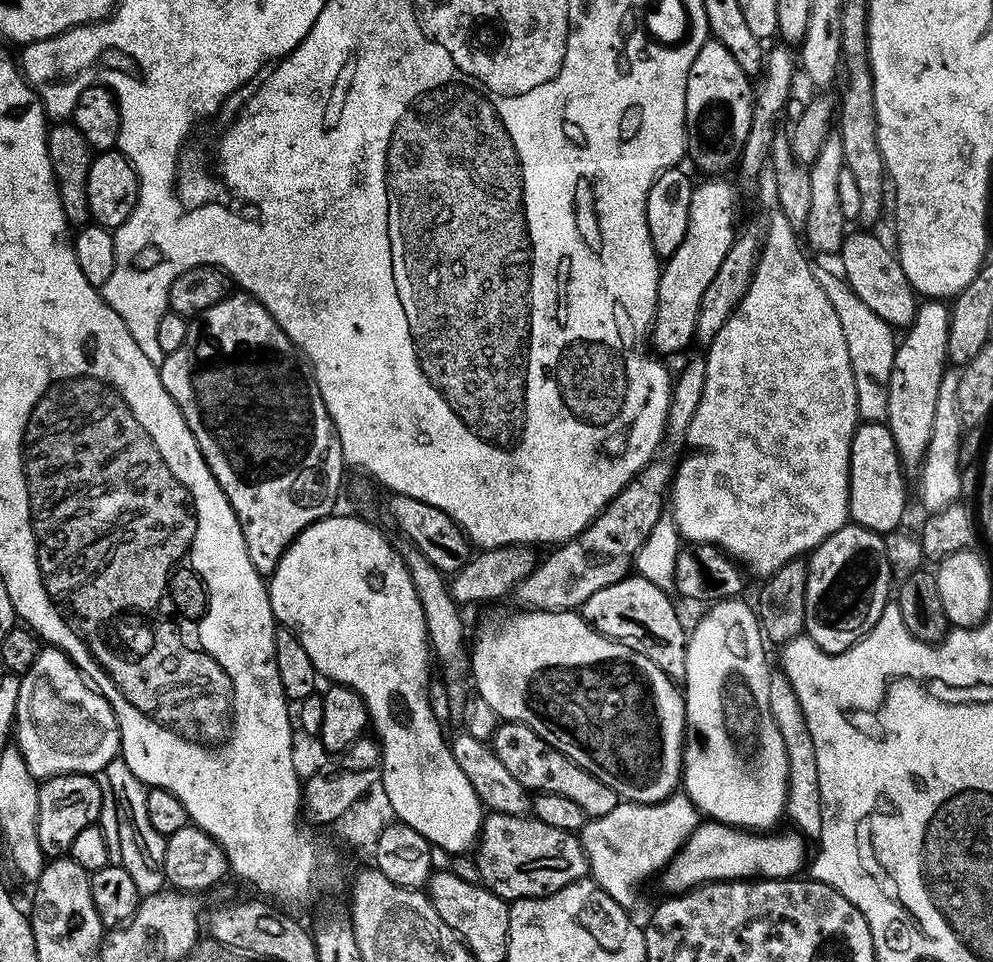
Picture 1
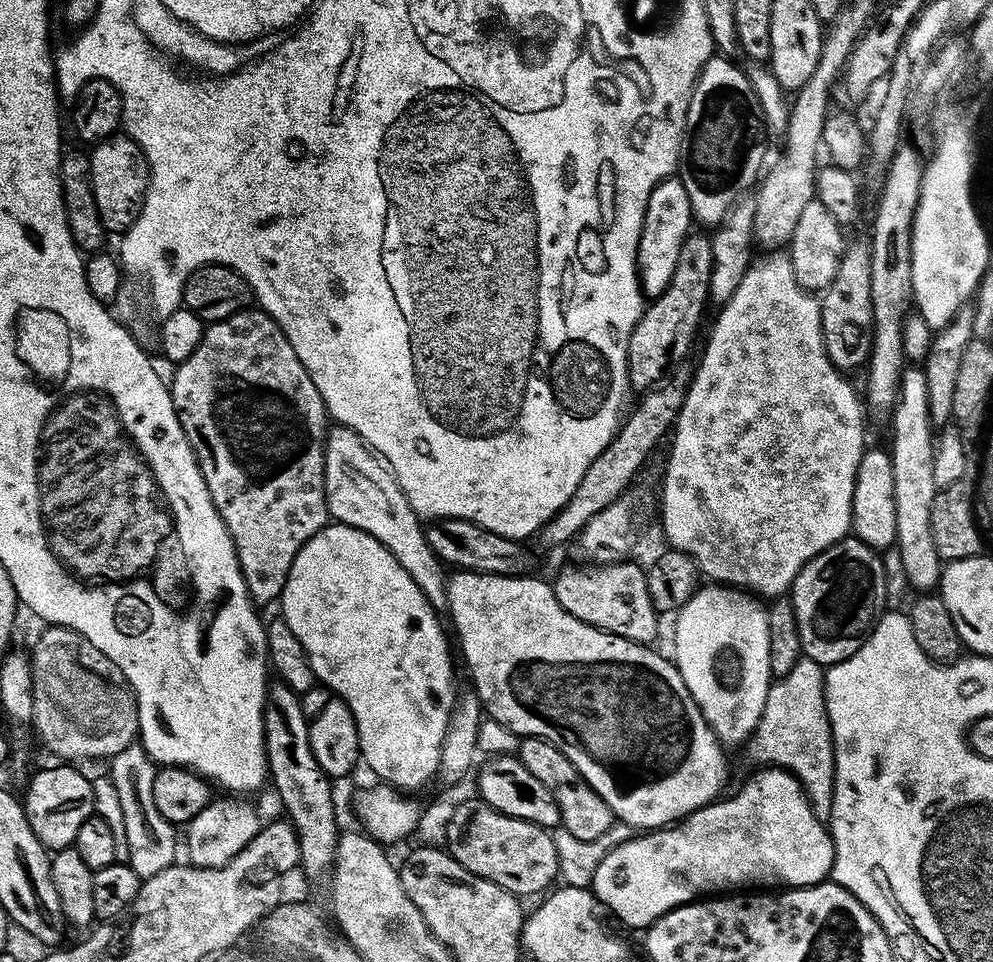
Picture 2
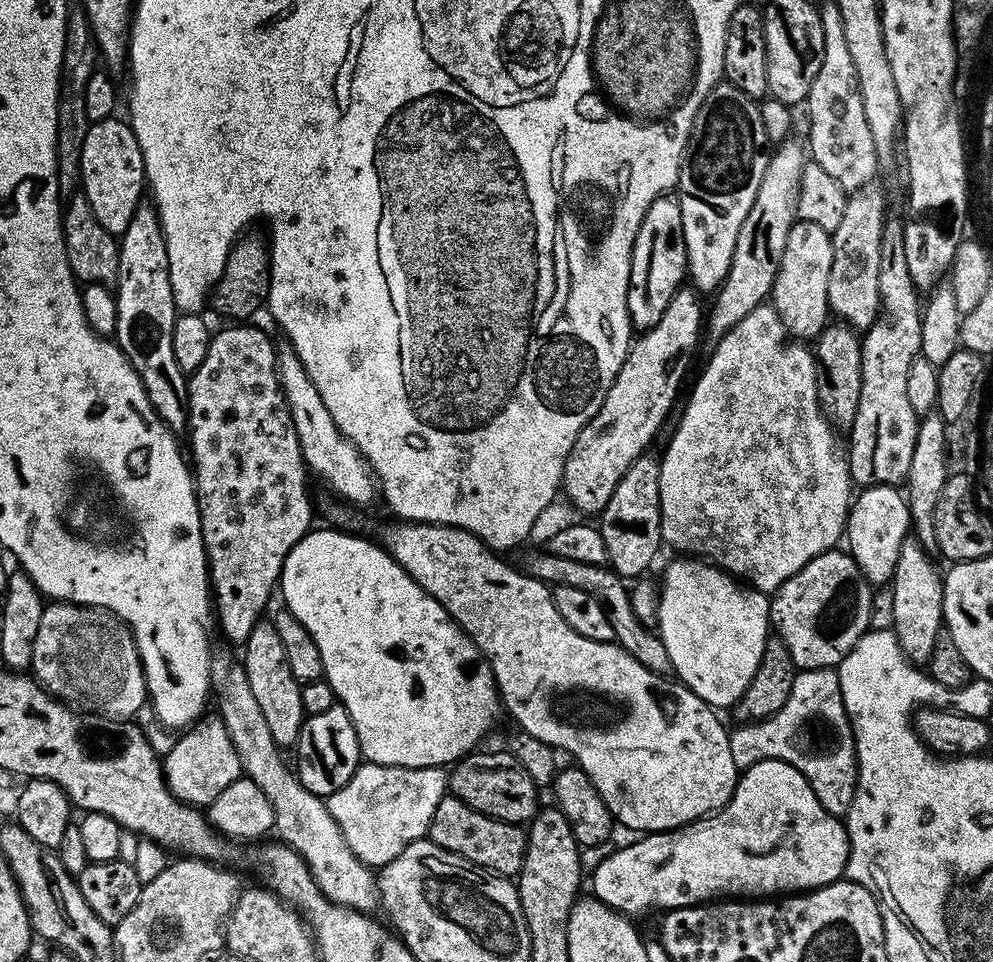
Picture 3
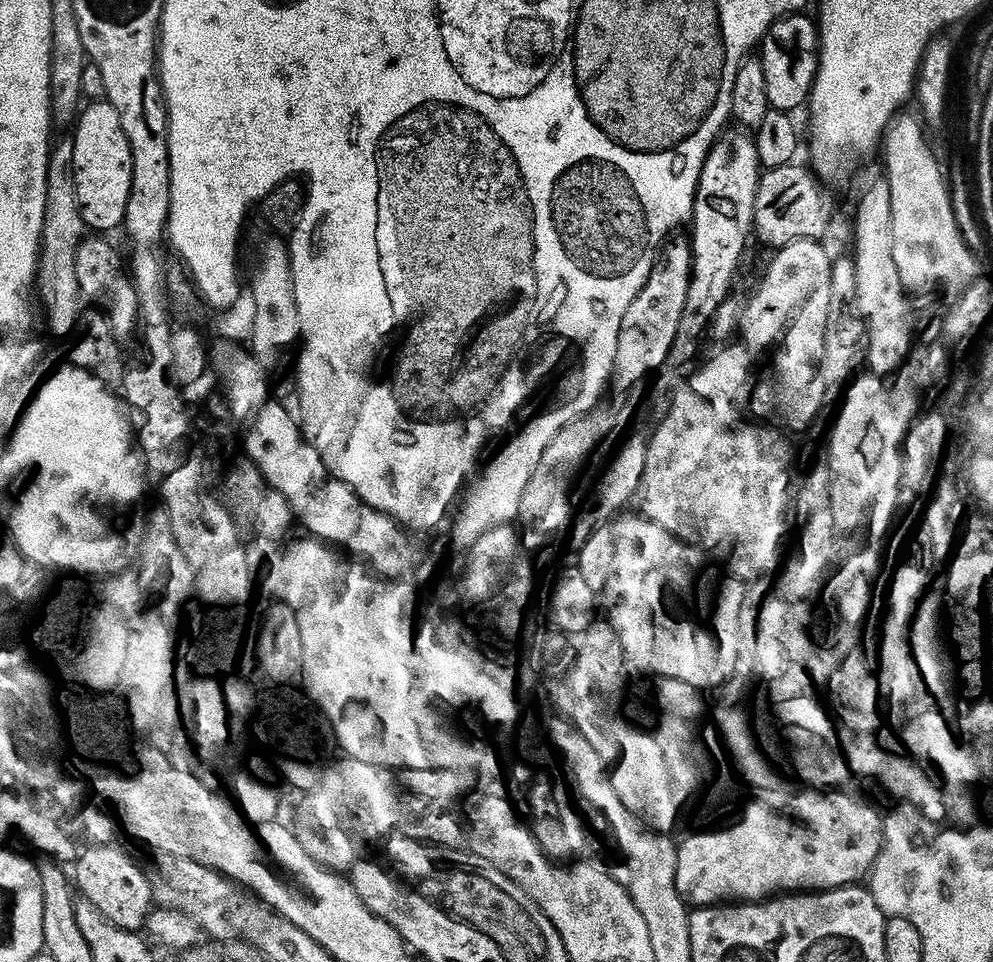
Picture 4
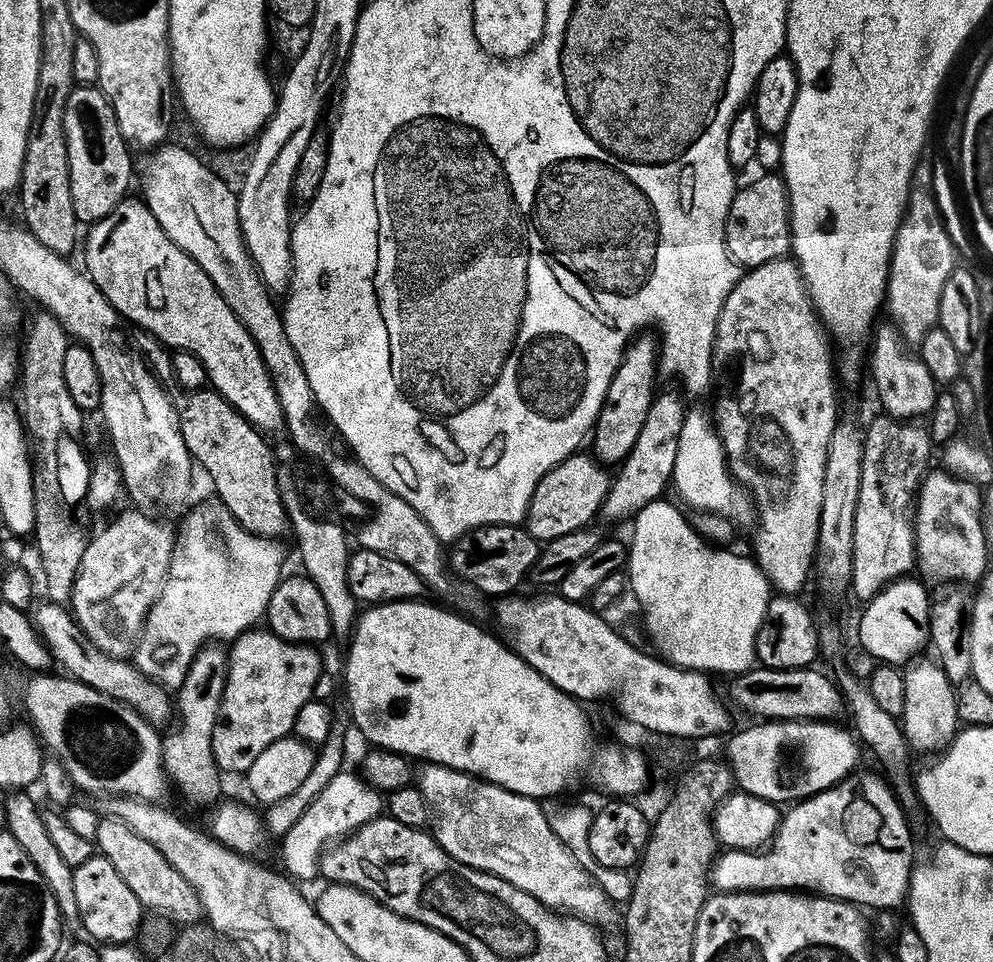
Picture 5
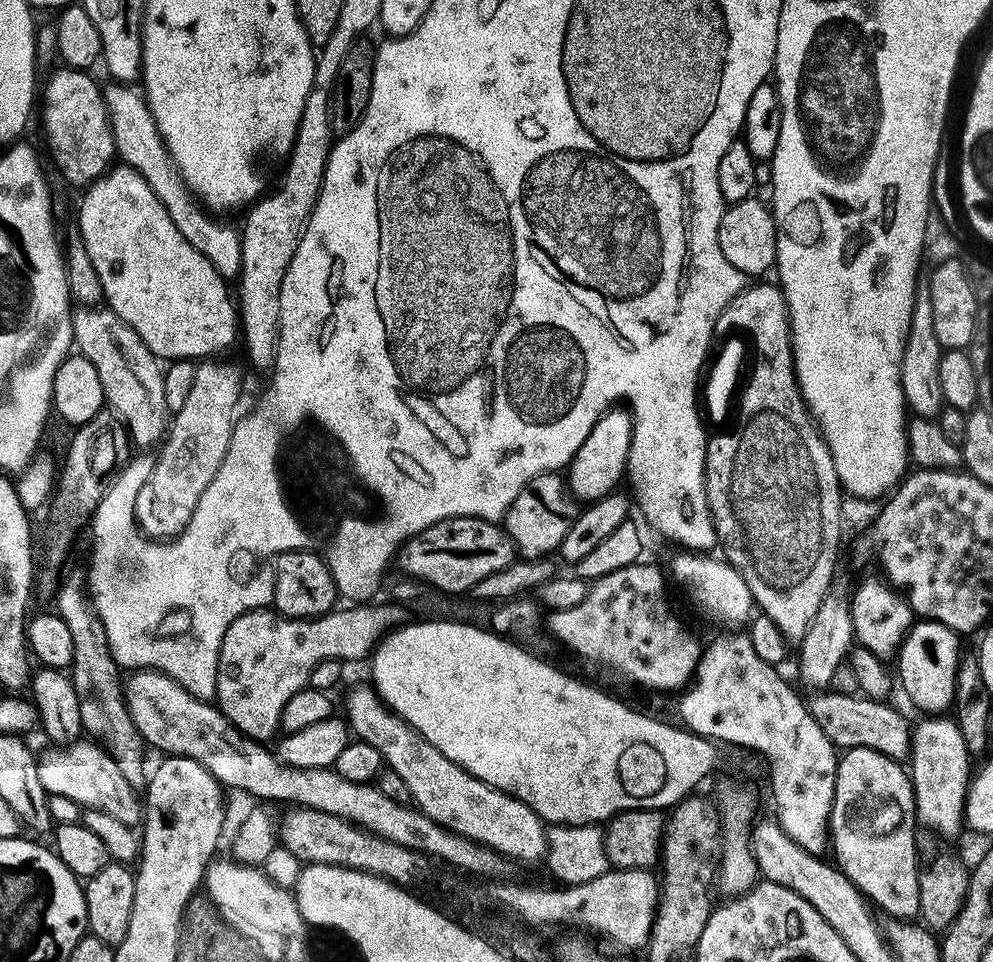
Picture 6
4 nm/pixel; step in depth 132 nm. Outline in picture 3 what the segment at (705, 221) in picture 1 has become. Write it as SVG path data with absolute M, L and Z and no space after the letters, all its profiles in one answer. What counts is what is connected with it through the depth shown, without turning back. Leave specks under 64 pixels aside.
M681 286L670 298L670 306L662 313L658 326L641 331L631 341L626 358L592 421L578 434L574 446L564 463L564 479L562 481L563 495L568 495L568 500L580 512L603 512L606 502L610 502L610 494L614 494L614 486L630 470L630 466L639 457L649 451L648 443L660 432L676 395L680 392L680 383L692 364L692 355L696 347L702 343L702 325L706 320L705 309L700 309L701 293L691 286Z

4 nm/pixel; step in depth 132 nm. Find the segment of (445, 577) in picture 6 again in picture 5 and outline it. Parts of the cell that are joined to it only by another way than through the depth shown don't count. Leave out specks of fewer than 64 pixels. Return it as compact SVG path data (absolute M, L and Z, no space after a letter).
M488 524L484 528L473 528L467 536L460 537L450 548L450 568L461 581L469 580L476 588L481 588L491 598L504 598L515 593L520 583L529 579L542 549L541 541L529 534L527 527L514 524Z

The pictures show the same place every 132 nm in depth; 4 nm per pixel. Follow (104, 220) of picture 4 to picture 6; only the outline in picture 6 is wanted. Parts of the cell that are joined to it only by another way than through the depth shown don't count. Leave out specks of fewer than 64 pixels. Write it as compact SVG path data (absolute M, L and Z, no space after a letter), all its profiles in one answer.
M60 66L60 69L48 80L48 85L43 85L42 100L44 96L44 136L48 139L48 152L56 163L56 168L72 184L87 186L94 183L98 177L104 175L113 167L117 159L114 146L114 134L110 126L110 118L106 110L106 102L101 85L96 85L96 80L87 71L79 68Z

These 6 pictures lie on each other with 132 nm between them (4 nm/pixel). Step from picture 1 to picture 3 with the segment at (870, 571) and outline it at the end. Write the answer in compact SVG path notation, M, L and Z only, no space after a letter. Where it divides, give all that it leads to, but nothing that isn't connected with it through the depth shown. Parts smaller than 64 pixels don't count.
M829 550L815 556L770 596L770 624L786 642L797 669L833 668L869 631L873 585L862 574L858 562L844 550Z

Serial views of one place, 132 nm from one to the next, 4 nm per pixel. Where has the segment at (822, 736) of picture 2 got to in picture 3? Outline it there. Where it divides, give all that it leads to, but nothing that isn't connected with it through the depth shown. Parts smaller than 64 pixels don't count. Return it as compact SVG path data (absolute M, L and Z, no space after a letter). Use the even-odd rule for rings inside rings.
M833 668L801 669L794 680L785 706L764 720L739 725L729 733L730 754L739 771L762 760L782 760L794 766L806 778L815 797L827 813L845 817L854 798L857 782L857 754L852 724L842 701L840 675ZM820 720L833 732L838 743L822 750L812 750L806 732L808 722Z

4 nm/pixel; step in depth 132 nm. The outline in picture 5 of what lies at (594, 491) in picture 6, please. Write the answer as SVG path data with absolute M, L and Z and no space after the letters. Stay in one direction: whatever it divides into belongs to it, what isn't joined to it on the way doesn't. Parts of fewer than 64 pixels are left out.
M648 334L637 335L620 358L620 365L606 390L604 405L590 436L590 444L592 440L596 447L594 456L597 461L616 466L630 454L634 442L638 442L638 430L642 430L642 422L646 422L646 414L650 414L650 406L658 395L656 376L658 377L657 341L653 337L651 340Z

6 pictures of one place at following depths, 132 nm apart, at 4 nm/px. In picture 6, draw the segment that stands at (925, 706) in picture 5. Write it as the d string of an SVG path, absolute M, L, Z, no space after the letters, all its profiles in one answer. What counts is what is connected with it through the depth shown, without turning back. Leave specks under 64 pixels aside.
M932 714L911 729L910 779L916 799L916 819L937 837L956 836L964 824L964 802L970 783L968 759L970 753L955 719Z

